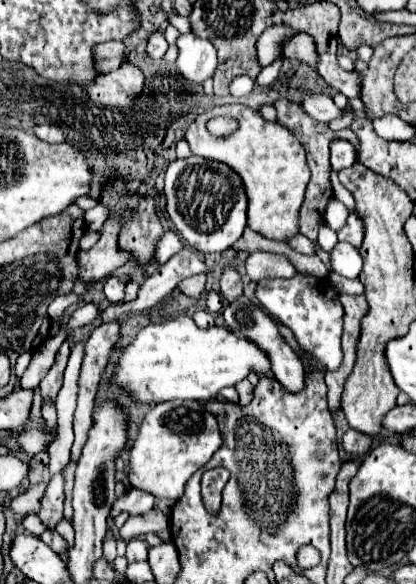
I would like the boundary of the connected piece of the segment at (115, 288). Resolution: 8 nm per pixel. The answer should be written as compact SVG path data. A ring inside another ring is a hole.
M108 277L104 281L104 293L112 305L122 303L124 301L124 283L118 277Z

